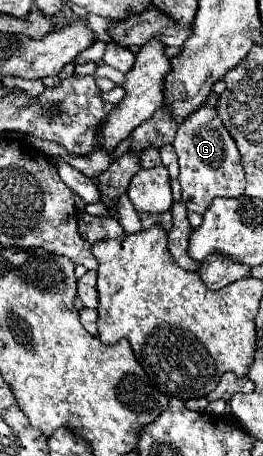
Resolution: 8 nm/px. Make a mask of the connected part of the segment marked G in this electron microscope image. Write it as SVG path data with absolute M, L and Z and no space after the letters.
M201 107L177 127L173 149L179 159L181 199L193 213L203 215L215 197L241 197L245 191L245 171L235 139L219 119L215 107Z

